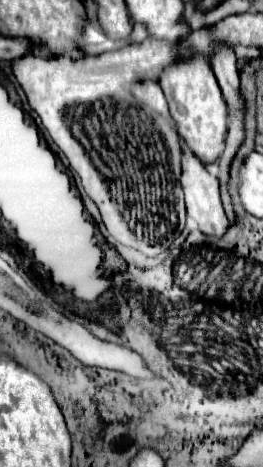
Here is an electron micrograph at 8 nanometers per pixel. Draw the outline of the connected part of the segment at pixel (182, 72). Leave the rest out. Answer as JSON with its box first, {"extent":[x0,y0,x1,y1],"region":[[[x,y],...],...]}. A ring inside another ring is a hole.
{"extent":[160,56,228,166],"region":[[[192,56],[190,60],[180,60],[176,64],[172,64],[170,68],[166,68],[166,72],[160,78],[160,86],[164,90],[168,108],[170,108],[170,116],[176,122],[178,134],[182,136],[182,140],[186,142],[186,146],[190,148],[190,152],[194,152],[194,156],[198,156],[198,160],[202,160],[202,164],[212,166],[218,162],[222,150],[224,150],[224,140],[226,140],[226,128],[228,128],[228,110],[226,110],[226,102],[222,98],[220,86],[214,78],[212,68],[208,66],[208,62],[202,56]]]}

